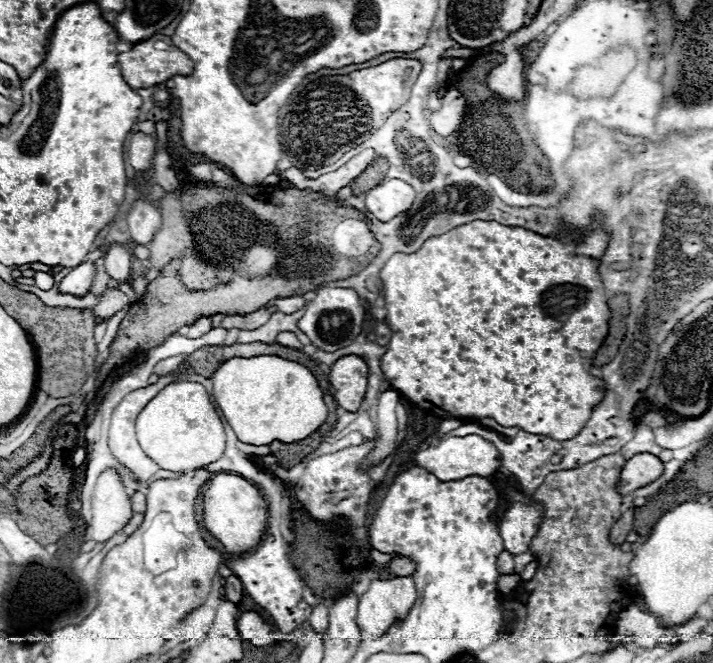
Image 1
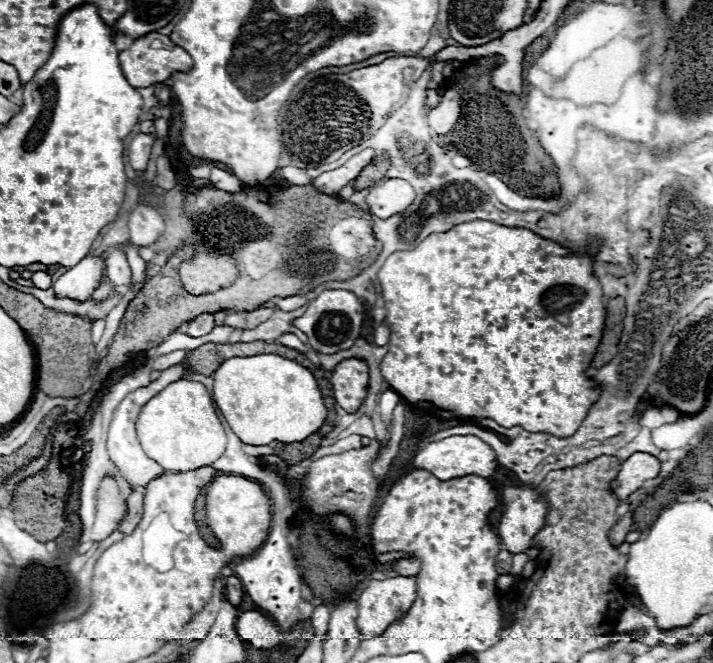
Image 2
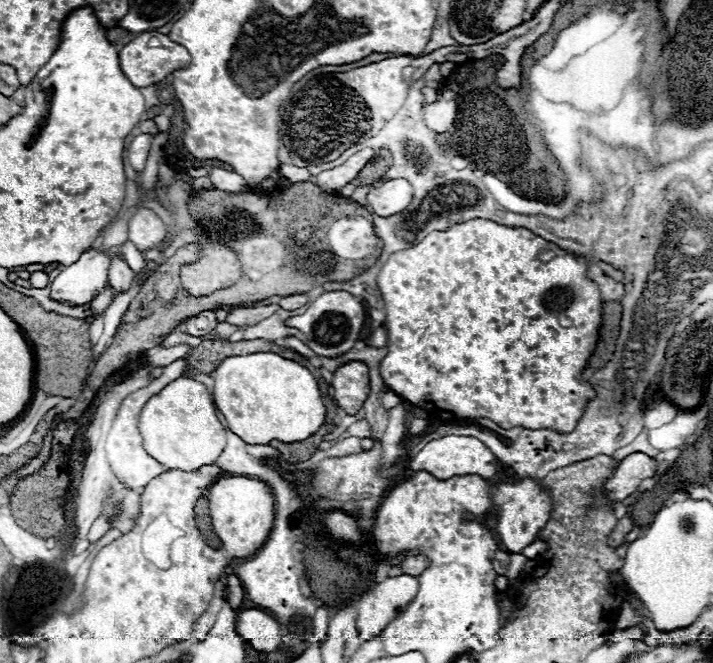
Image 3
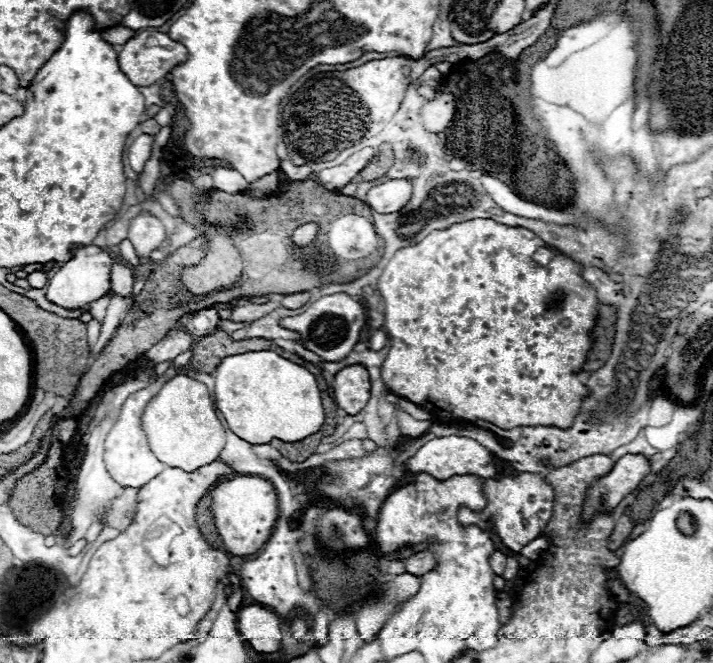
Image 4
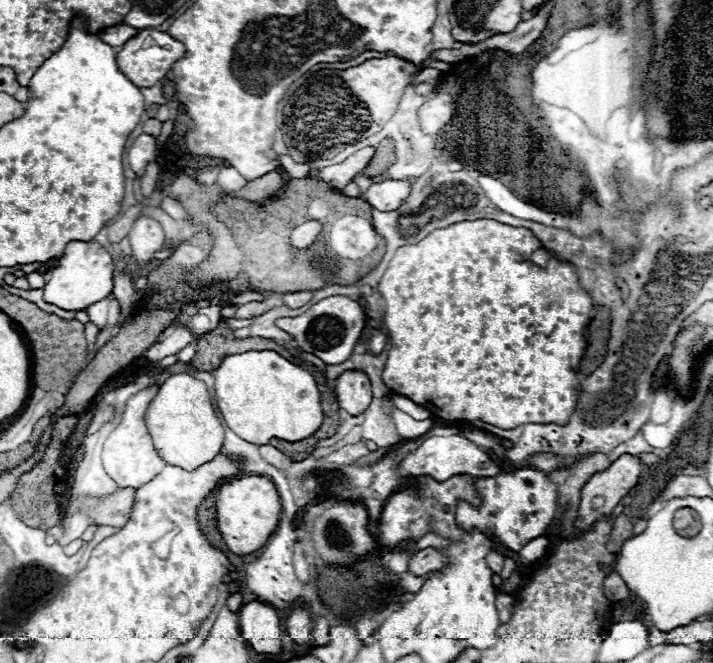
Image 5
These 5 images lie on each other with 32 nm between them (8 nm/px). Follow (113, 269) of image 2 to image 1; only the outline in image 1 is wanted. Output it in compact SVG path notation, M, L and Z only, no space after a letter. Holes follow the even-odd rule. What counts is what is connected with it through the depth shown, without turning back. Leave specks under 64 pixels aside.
M112 244L104 252L104 266L116 284L126 284L130 280L130 254L124 250L124 246Z

